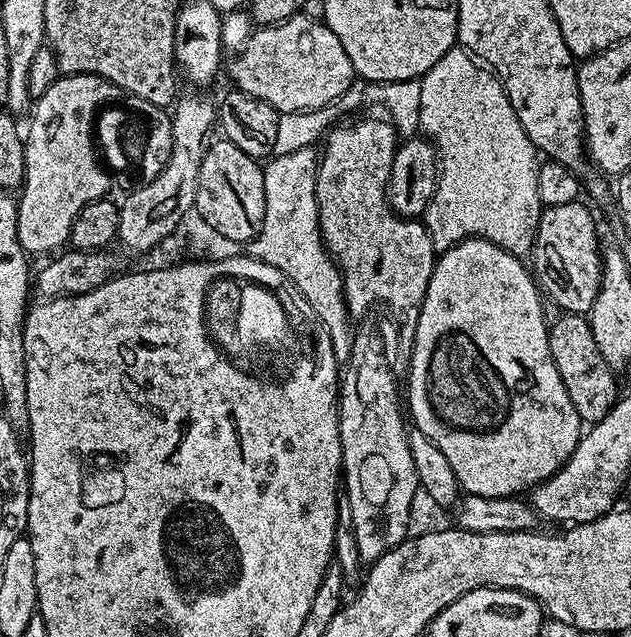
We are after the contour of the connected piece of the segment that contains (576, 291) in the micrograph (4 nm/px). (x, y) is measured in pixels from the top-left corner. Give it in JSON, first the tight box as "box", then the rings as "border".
{"box":[532,201,603,315],"border":[[[579,201],[568,205],[552,205],[543,207],[542,216],[536,229],[536,237],[532,248],[532,274],[540,288],[541,294],[550,299],[562,313],[572,315],[586,315],[596,301],[596,293],[600,289],[602,280],[603,248],[598,248],[598,235],[594,232],[594,215]]]}

